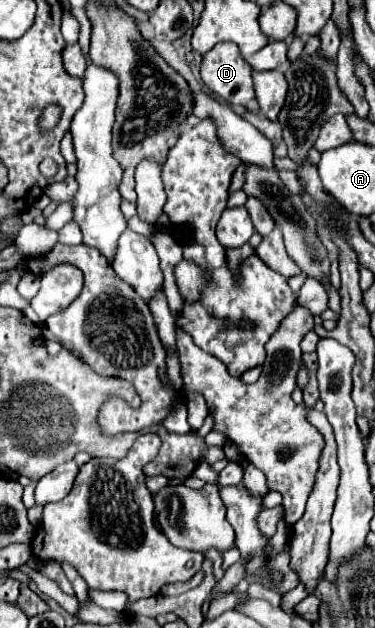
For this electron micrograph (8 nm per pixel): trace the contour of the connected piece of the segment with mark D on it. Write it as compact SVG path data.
M231 42L213 46L201 64L201 78L205 86L227 100L229 104L247 106L255 98L251 66L239 54L239 48Z

